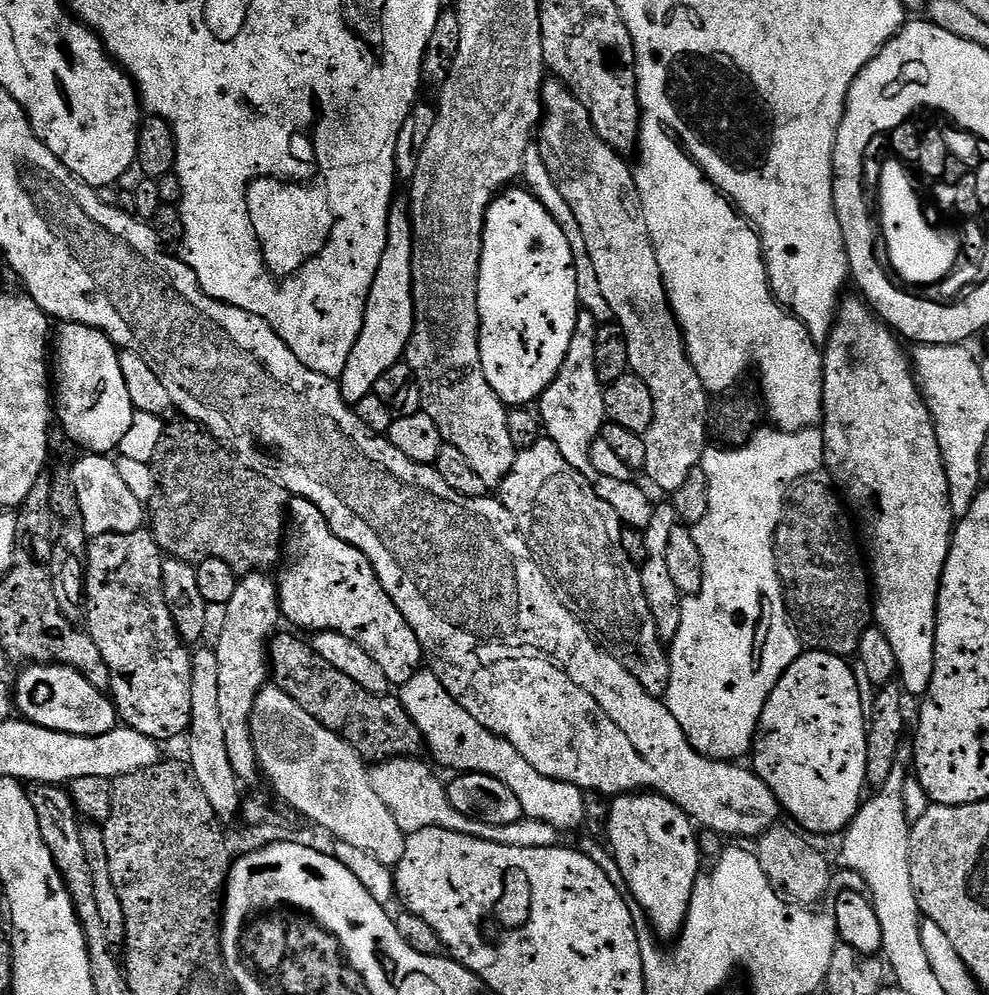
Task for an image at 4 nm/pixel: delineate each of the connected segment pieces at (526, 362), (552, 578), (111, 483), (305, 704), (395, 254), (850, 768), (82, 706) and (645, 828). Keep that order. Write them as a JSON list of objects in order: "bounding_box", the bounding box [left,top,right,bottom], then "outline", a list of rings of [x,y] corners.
[{"bounding_box":[476,187,582,406],"outline":[[[516,187],[501,192],[484,216],[476,301],[486,382],[505,406],[528,406],[554,382],[582,309],[566,236],[529,191]]]},{"bounding_box":[498,438,670,697],"outline":[[[547,438],[536,440],[528,448],[517,451],[512,468],[499,486],[498,499],[514,518],[516,529],[527,539],[528,549],[540,563],[540,569],[546,574],[562,606],[578,617],[593,637],[606,646],[606,651],[622,662],[622,666],[626,666],[634,678],[638,678],[646,694],[667,697],[670,682],[668,652],[656,629],[654,614],[650,614],[650,606],[644,597],[640,569],[623,559],[618,551],[618,530],[622,525],[614,510],[606,506],[598,494],[594,494],[590,482],[573,470],[570,462],[558,454],[558,446]]]},{"bounding_box":[70,454,146,537],"outline":[[[84,454],[81,457],[76,465],[71,465],[70,471],[74,486],[78,490],[78,506],[82,506],[82,518],[89,537],[111,532],[126,534],[142,527],[146,520],[145,505],[138,498],[134,498],[134,494],[130,494],[130,490],[123,484],[122,477],[118,474],[115,463],[104,454]]]},{"bounding_box":[268,631,425,762],"outline":[[[277,631],[268,641],[270,676],[275,687],[290,694],[290,698],[294,698],[294,702],[322,726],[338,733],[365,762],[421,755],[420,748],[422,752],[425,747],[424,735],[418,726],[414,726],[414,718],[406,714],[399,698],[392,694],[371,696],[354,682],[354,678],[346,678],[342,670],[334,670],[334,666],[317,654],[307,639],[300,637],[303,635],[287,631]]]},{"bounding_box":[338,203,414,406],"outline":[[[393,203],[388,212],[388,237],[386,250],[382,250],[382,262],[374,274],[370,294],[366,302],[366,314],[358,342],[350,350],[346,370],[338,378],[340,393],[349,406],[373,395],[378,378],[390,370],[390,366],[405,359],[410,334],[414,330],[414,298],[412,297],[412,217],[407,203]]]},{"bounding_box":[750,650,868,836],"outline":[[[808,650],[788,667],[786,674],[782,674],[765,702],[760,722],[756,725],[750,764],[762,782],[770,786],[781,809],[787,815],[789,812],[805,833],[817,832],[820,836],[832,836],[835,832],[836,835],[843,833],[861,806],[868,778],[867,745],[868,725],[851,663],[843,656]]]},{"bounding_box":[14,664,118,736],"outline":[[[33,664],[20,677],[14,680],[14,708],[23,719],[42,726],[46,730],[65,732],[71,736],[101,736],[113,732],[118,727],[116,705],[105,693],[96,689],[81,672],[75,668],[67,668],[65,664]]]},{"bounding_box":[606,792,702,941],"outline":[[[654,792],[617,796],[608,805],[606,844],[612,847],[627,895],[638,902],[653,933],[661,941],[679,936],[696,878],[702,872],[702,849],[694,821],[674,802]]]}]

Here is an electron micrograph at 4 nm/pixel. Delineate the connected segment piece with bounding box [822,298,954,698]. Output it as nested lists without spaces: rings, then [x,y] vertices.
[[[845,299],[837,307],[832,330],[828,333],[828,343],[823,345],[822,348],[824,353],[824,415],[822,417],[824,468],[826,472],[829,472],[836,479],[837,485],[835,484],[835,487],[842,493],[847,507],[851,509],[854,516],[854,511],[856,511],[857,517],[855,516],[855,519],[858,524],[858,519],[860,519],[860,524],[864,527],[864,536],[868,539],[866,556],[870,561],[870,584],[874,589],[874,624],[875,627],[882,630],[882,634],[886,634],[886,639],[890,641],[890,646],[894,649],[899,687],[907,695],[909,692],[910,695],[916,696],[916,698],[923,698],[928,692],[930,678],[934,674],[936,603],[940,593],[940,579],[944,573],[944,563],[948,557],[948,548],[952,545],[952,533],[954,531],[954,517],[950,506],[946,469],[944,469],[944,459],[940,453],[936,431],[932,425],[932,416],[928,412],[928,407],[924,405],[924,398],[920,395],[918,385],[913,379],[914,372],[910,367],[909,357],[906,352],[900,349],[901,341],[898,339],[897,333],[893,332],[887,324],[881,322],[875,311],[863,299],[847,300]]]

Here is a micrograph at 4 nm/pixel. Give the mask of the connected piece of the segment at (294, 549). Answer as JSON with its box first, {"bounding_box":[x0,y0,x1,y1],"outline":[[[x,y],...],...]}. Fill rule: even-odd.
{"bounding_box":[278,496,422,686],"outline":[[[292,496],[288,502],[288,514],[286,517],[286,535],[282,545],[282,564],[284,573],[278,576],[278,587],[280,589],[280,611],[285,621],[289,620],[291,627],[296,630],[304,630],[300,628],[312,628],[313,633],[317,632],[337,632],[346,638],[350,638],[354,642],[358,642],[358,646],[362,646],[362,650],[366,650],[366,654],[370,654],[370,658],[374,658],[374,662],[378,662],[378,666],[382,666],[382,674],[386,674],[389,685],[399,686],[410,682],[410,678],[414,678],[416,672],[422,668],[422,653],[420,651],[420,643],[414,634],[414,630],[406,622],[406,618],[402,618],[402,614],[398,610],[398,606],[394,606],[394,602],[386,594],[386,590],[382,590],[382,586],[378,582],[378,578],[374,574],[374,566],[370,566],[370,562],[366,558],[366,554],[362,554],[362,550],[358,550],[354,546],[350,546],[342,538],[338,538],[332,533],[328,527],[326,518],[322,514],[322,510],[318,510],[318,506],[314,506],[314,502],[310,502],[301,496]]]}

